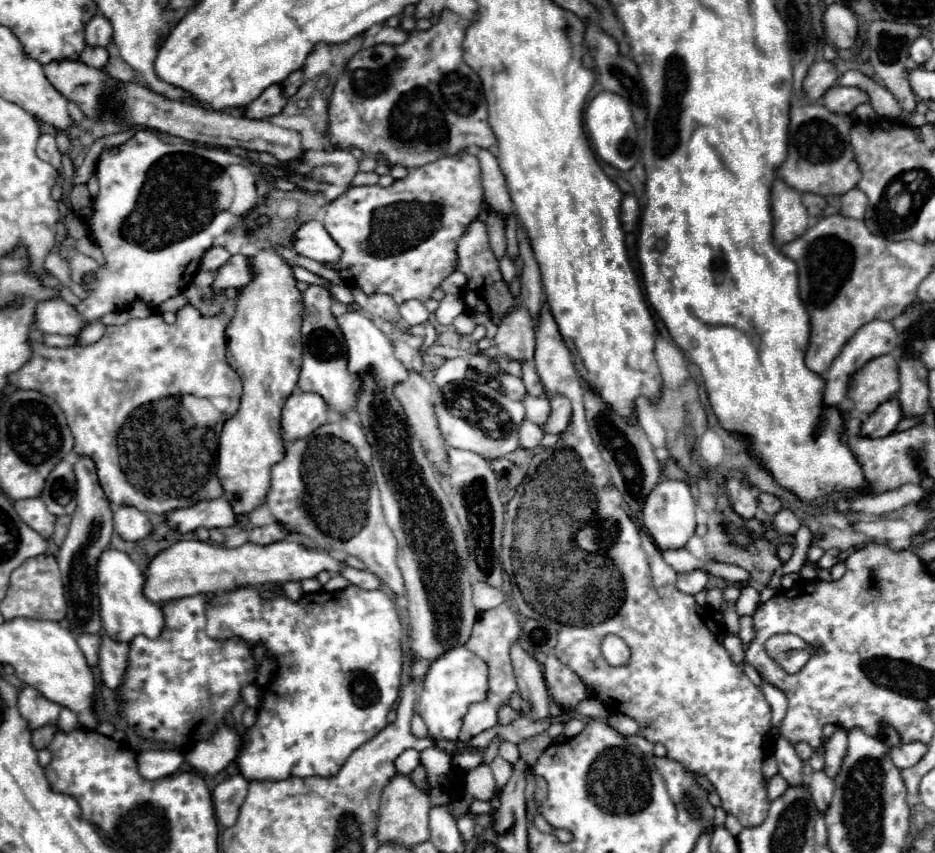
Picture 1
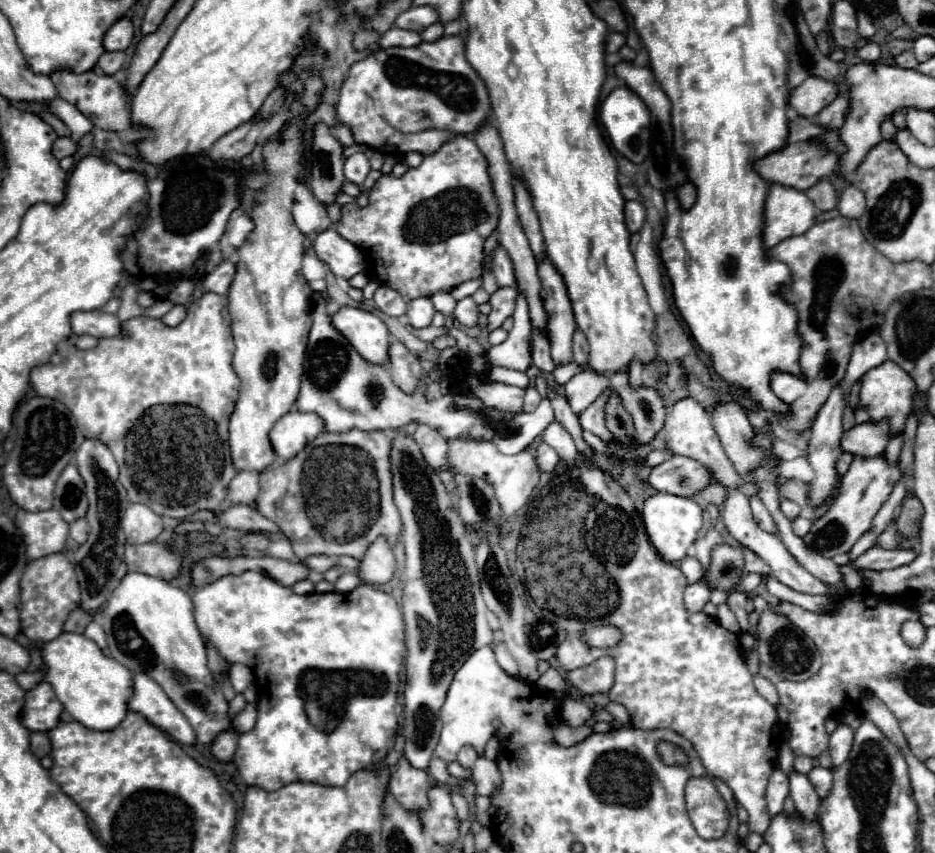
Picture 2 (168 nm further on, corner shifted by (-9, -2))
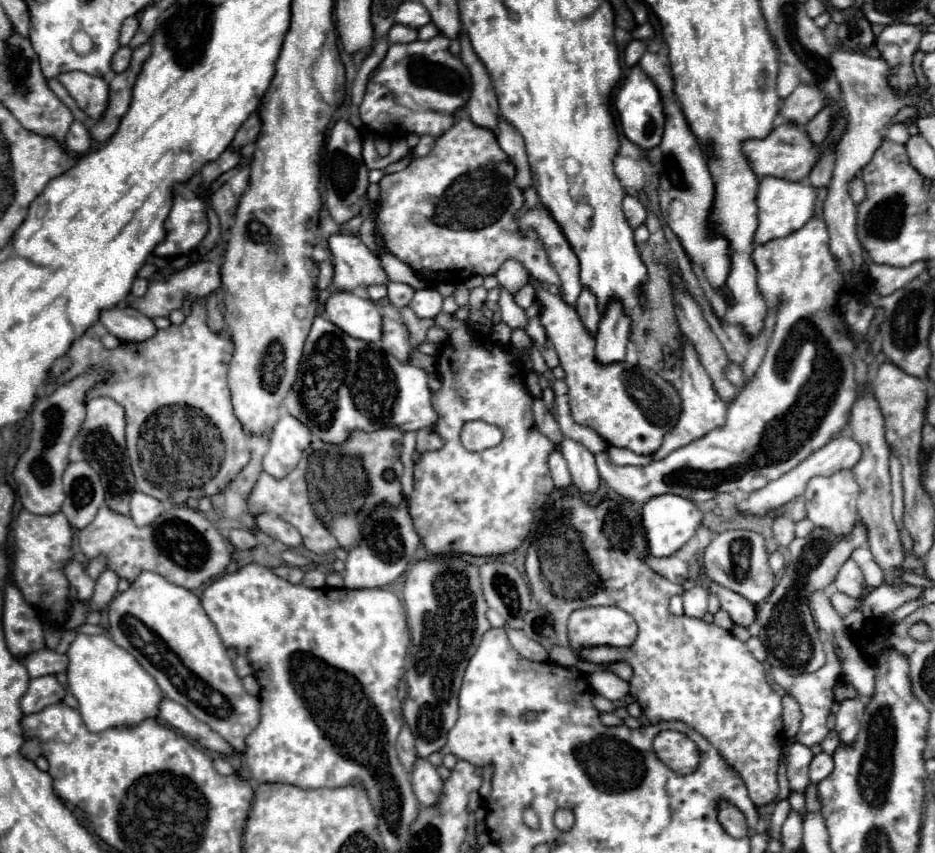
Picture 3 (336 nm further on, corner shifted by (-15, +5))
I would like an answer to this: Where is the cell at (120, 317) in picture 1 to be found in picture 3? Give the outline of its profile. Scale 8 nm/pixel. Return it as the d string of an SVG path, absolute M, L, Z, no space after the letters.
M131 306L111 308L111 310L101 312L101 322L121 342L143 342L143 340L149 340L151 336L155 336L155 332L157 332L151 318L143 316L139 310L135 310Z

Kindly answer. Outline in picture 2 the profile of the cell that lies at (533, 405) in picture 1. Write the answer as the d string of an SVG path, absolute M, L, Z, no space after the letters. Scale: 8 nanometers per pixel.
M557 419L549 423L547 429L543 431L543 441L549 443L567 465L575 463L577 447L573 443L573 437L569 435L569 431L565 431L565 427L561 427L561 423L557 423Z

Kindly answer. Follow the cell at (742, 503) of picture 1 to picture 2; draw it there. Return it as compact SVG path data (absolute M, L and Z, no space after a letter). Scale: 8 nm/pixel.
M753 495L753 497L749 497L749 503L751 503L751 511L753 511L753 517L755 517L755 521L759 523L759 527L761 527L763 531L767 531L767 533L777 533L777 527L775 527L775 523L773 523L771 515L767 513L765 505L761 503L761 499L759 499L757 495Z

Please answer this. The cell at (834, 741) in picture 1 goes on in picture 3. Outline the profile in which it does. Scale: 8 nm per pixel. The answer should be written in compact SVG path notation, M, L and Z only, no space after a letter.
M849 698L843 700L839 704L839 712L837 712L837 726L835 732L841 736L841 742L845 744L853 744L853 740L859 734L859 726L861 726L861 716L865 712L865 700L863 698Z

